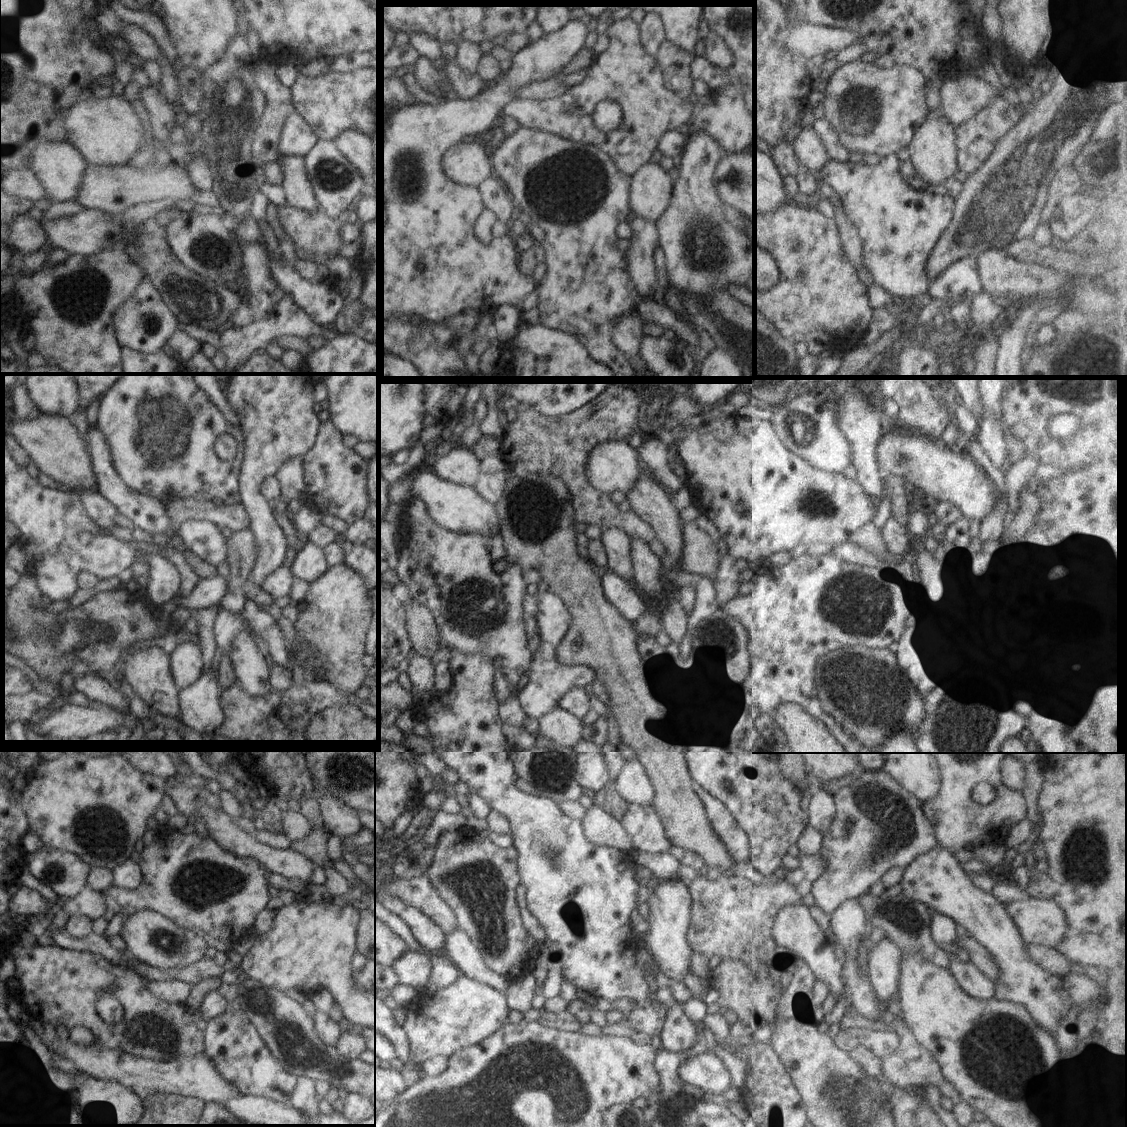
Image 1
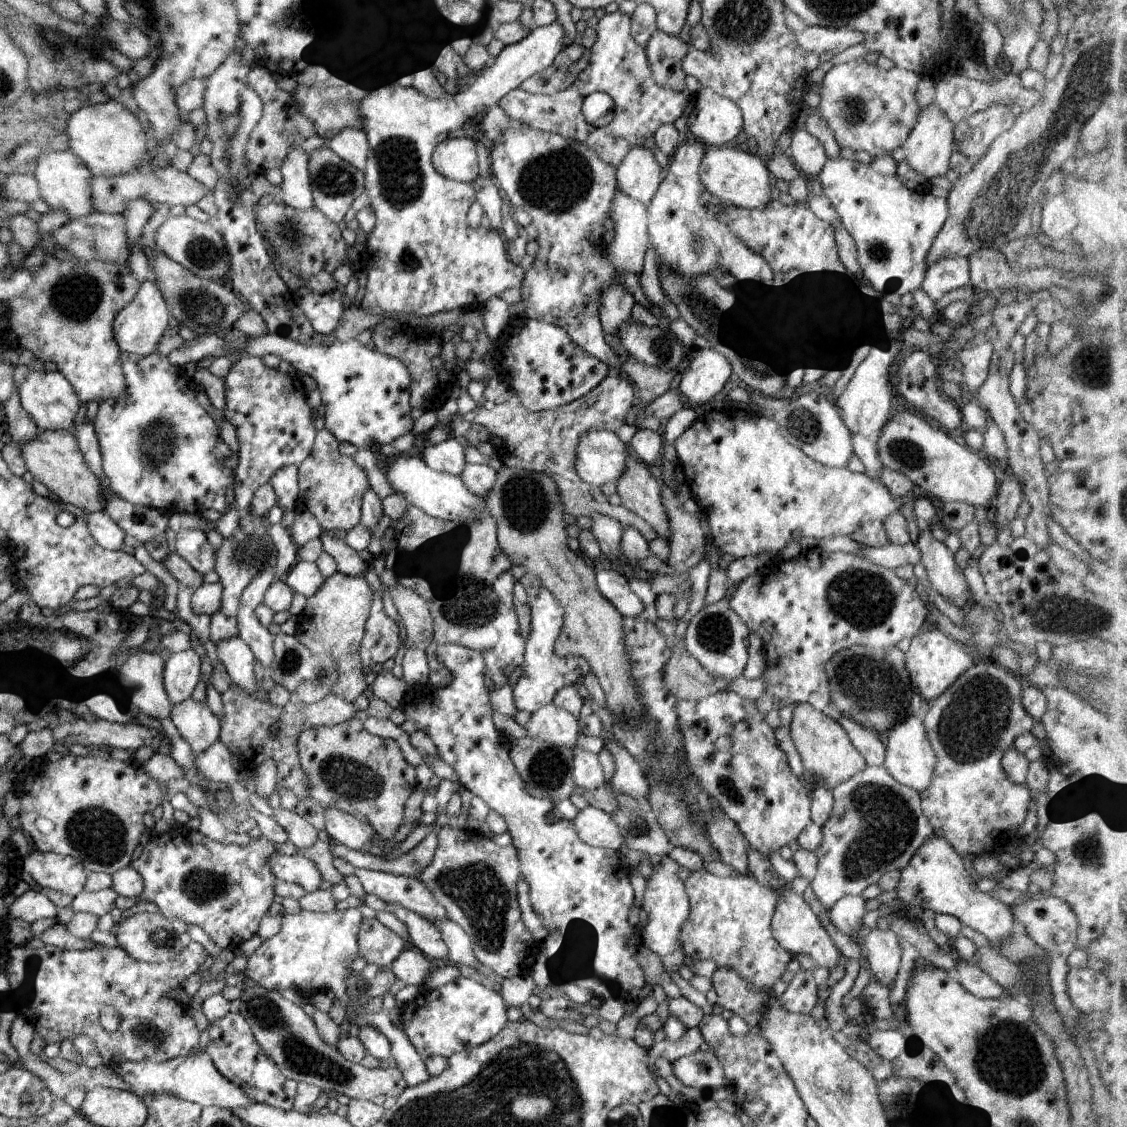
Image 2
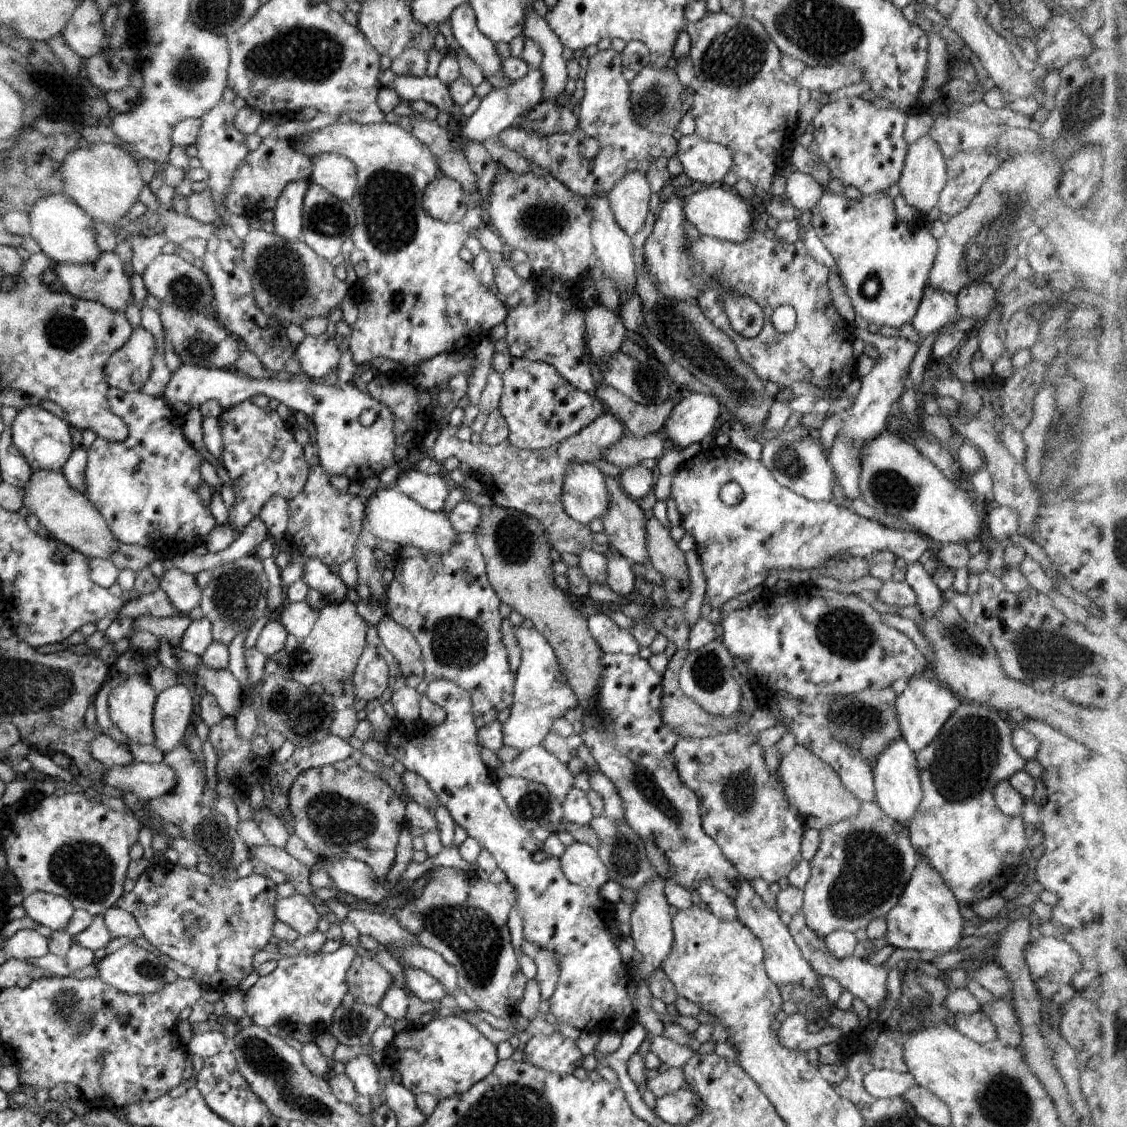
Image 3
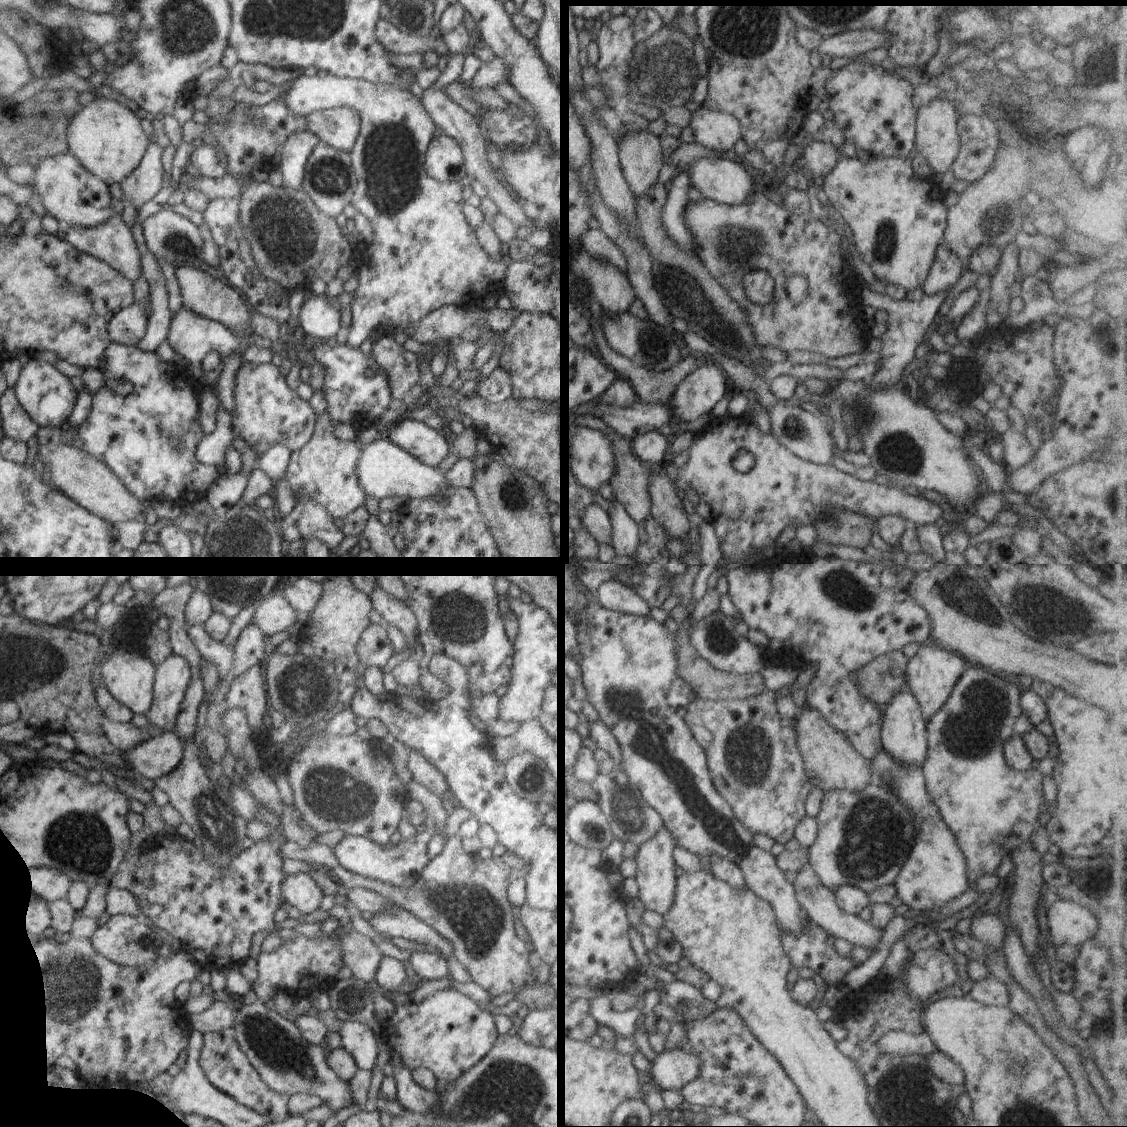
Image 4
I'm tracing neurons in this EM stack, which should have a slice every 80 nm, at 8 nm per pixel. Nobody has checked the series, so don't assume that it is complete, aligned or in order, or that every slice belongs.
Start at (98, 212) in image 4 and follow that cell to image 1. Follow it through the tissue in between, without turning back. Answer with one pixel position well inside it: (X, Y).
(61, 169)

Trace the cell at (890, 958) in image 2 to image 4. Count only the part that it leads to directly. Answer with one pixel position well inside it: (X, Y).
(818, 903)

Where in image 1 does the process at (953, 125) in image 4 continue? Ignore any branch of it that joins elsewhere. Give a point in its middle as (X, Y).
(933, 153)

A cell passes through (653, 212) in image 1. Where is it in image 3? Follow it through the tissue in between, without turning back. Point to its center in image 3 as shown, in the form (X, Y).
(629, 199)

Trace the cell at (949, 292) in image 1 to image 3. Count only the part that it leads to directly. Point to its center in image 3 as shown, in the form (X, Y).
(937, 308)

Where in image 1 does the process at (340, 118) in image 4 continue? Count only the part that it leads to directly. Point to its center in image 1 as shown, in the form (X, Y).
(357, 146)

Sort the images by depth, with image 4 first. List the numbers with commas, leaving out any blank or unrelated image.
4, 3, 2, 1

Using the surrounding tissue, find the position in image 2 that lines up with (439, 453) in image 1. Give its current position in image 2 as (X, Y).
(434, 446)

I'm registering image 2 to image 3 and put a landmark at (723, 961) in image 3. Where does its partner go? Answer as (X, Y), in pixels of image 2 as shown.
(731, 923)

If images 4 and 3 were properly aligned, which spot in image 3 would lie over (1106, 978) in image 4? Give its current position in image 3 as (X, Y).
(1097, 1017)

